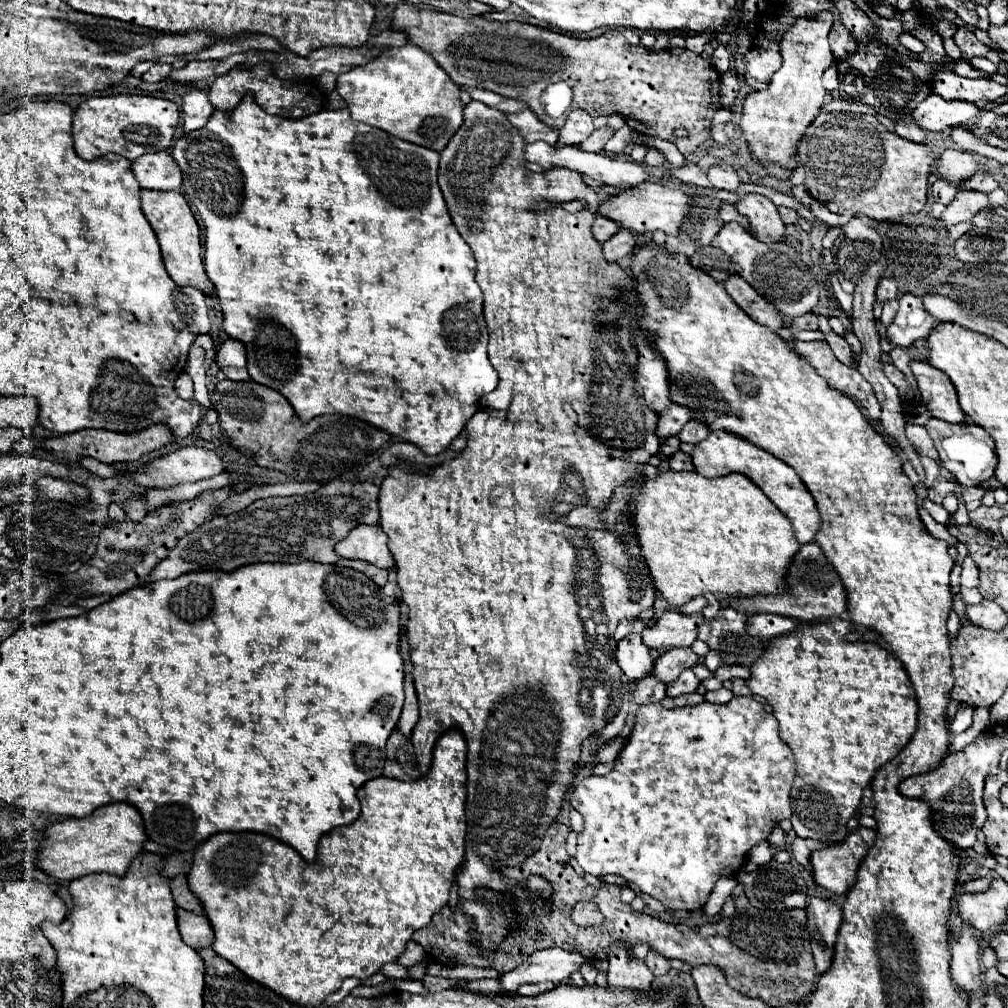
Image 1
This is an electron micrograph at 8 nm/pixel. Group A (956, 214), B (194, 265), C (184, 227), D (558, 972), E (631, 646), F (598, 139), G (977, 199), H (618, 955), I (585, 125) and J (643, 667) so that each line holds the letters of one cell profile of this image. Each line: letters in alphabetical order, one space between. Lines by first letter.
A G
B C
D
E J
F
H
I

